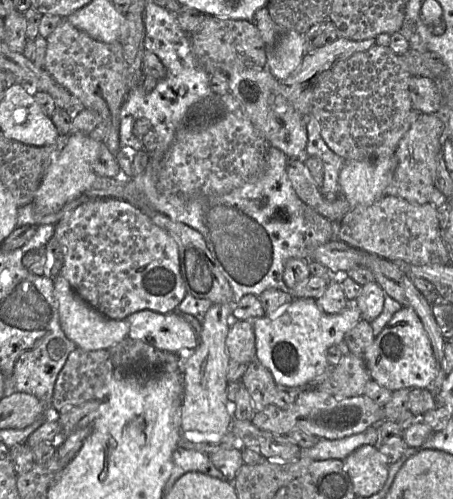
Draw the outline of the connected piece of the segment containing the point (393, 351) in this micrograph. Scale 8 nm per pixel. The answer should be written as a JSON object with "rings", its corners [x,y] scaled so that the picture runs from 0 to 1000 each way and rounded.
{"rings":[[[887,613],[801,705],[817,756],[863,784],[887,778],[945,780],[965,756],[951,683],[921,627]]]}

